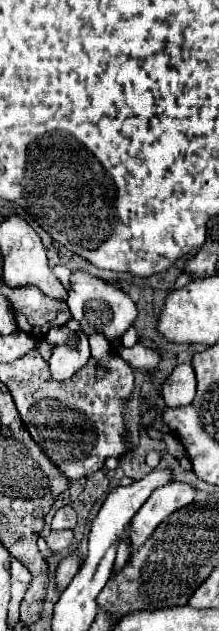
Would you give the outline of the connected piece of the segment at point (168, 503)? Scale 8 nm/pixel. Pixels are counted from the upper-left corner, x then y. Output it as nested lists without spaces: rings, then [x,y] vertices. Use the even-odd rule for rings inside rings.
[[[173,481],[163,487],[157,487],[131,521],[131,549],[145,543],[145,539],[165,517],[189,505],[195,499],[195,493],[197,489],[183,481]]]

